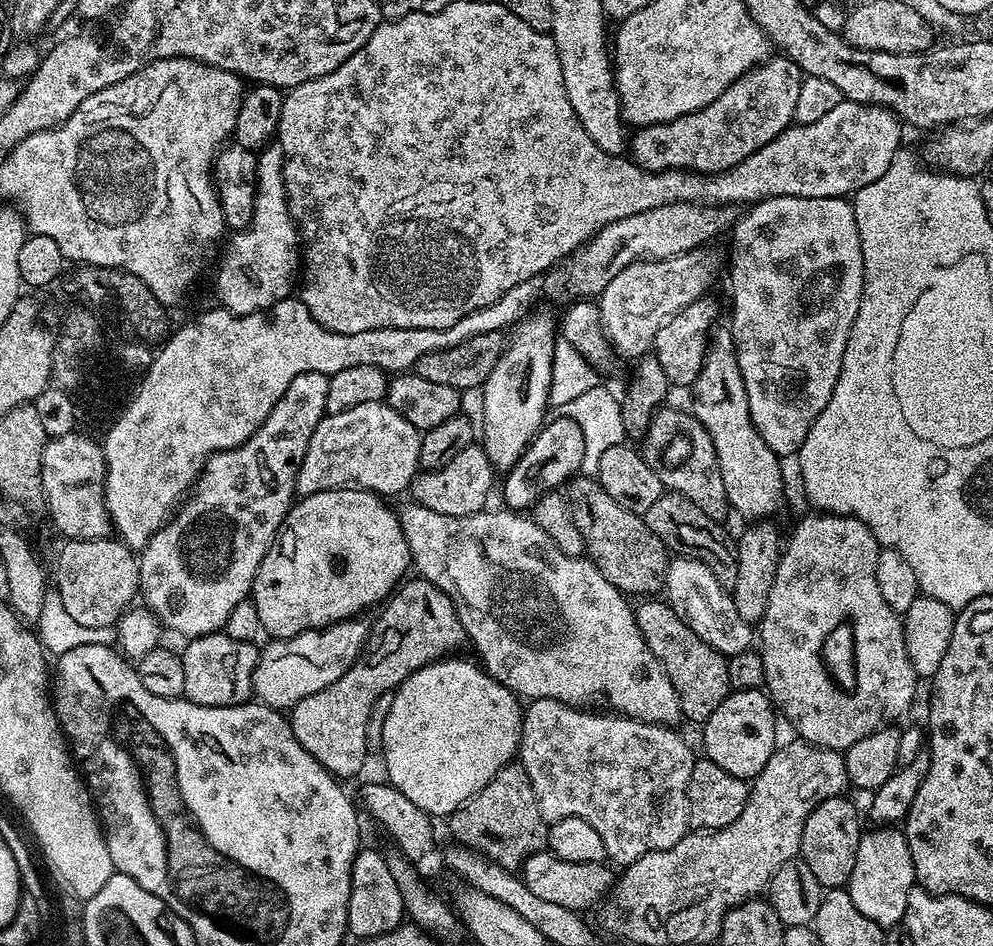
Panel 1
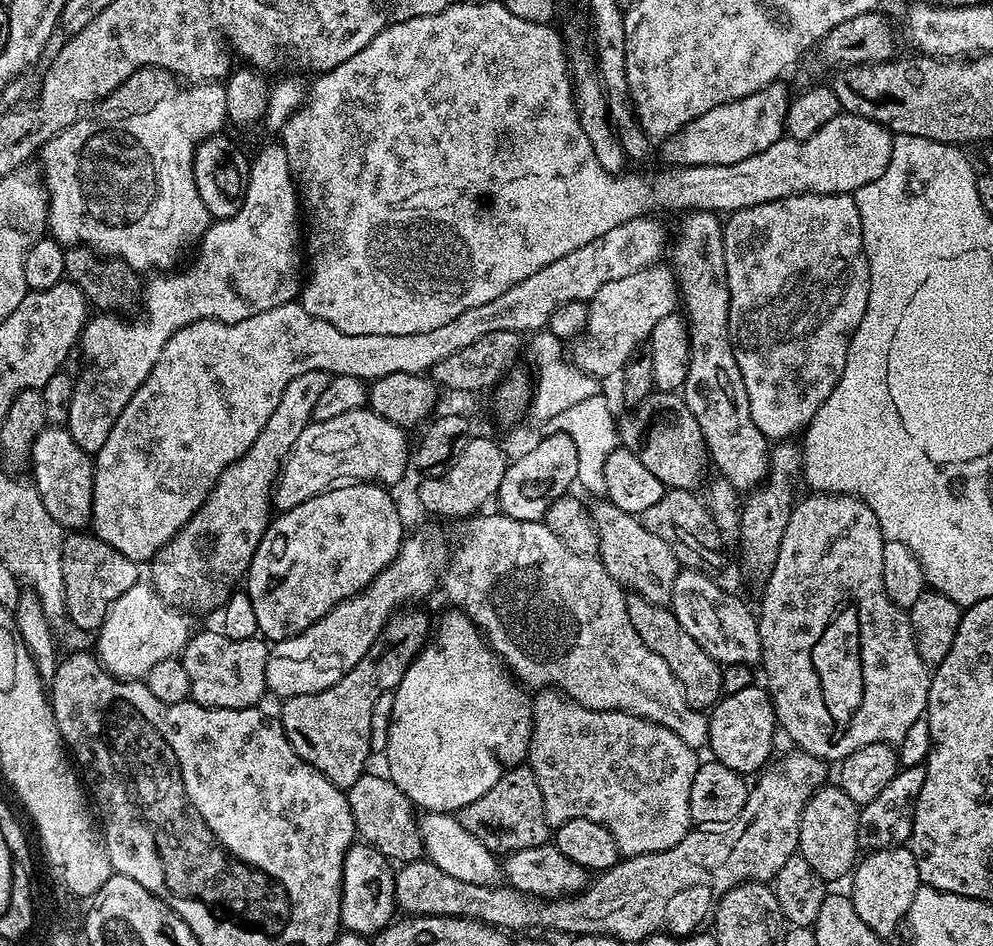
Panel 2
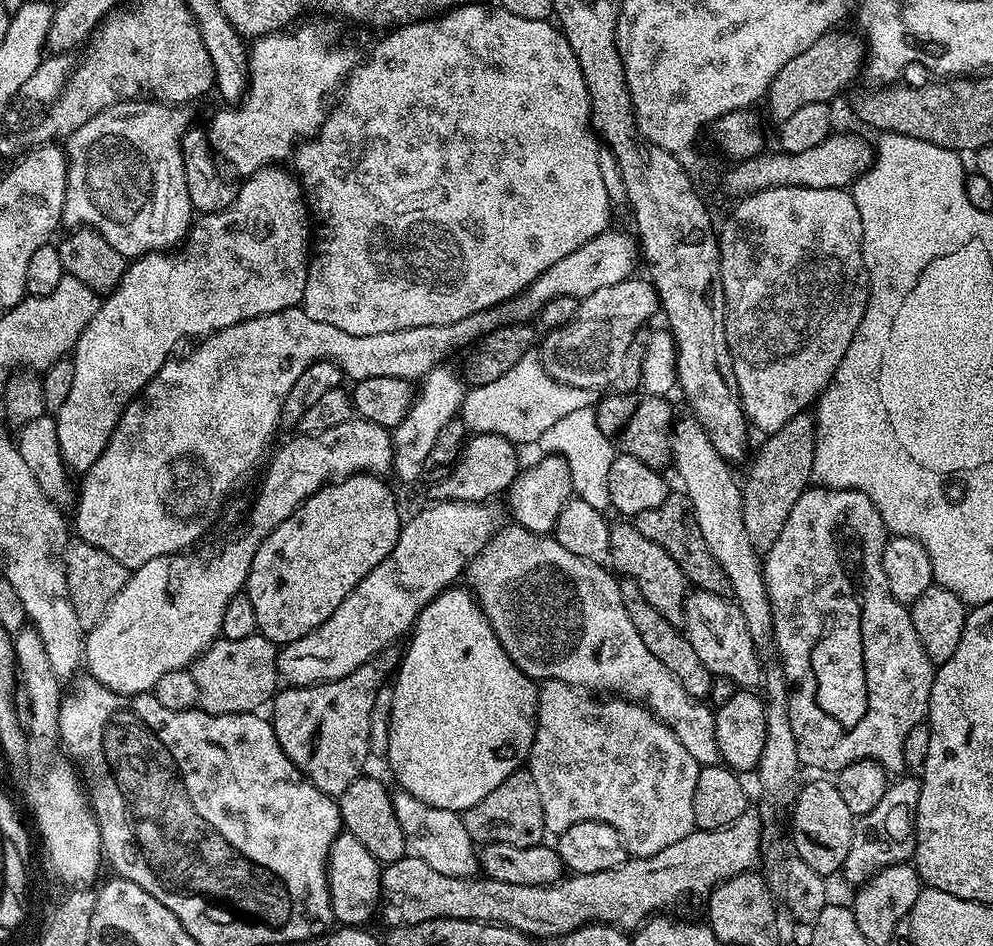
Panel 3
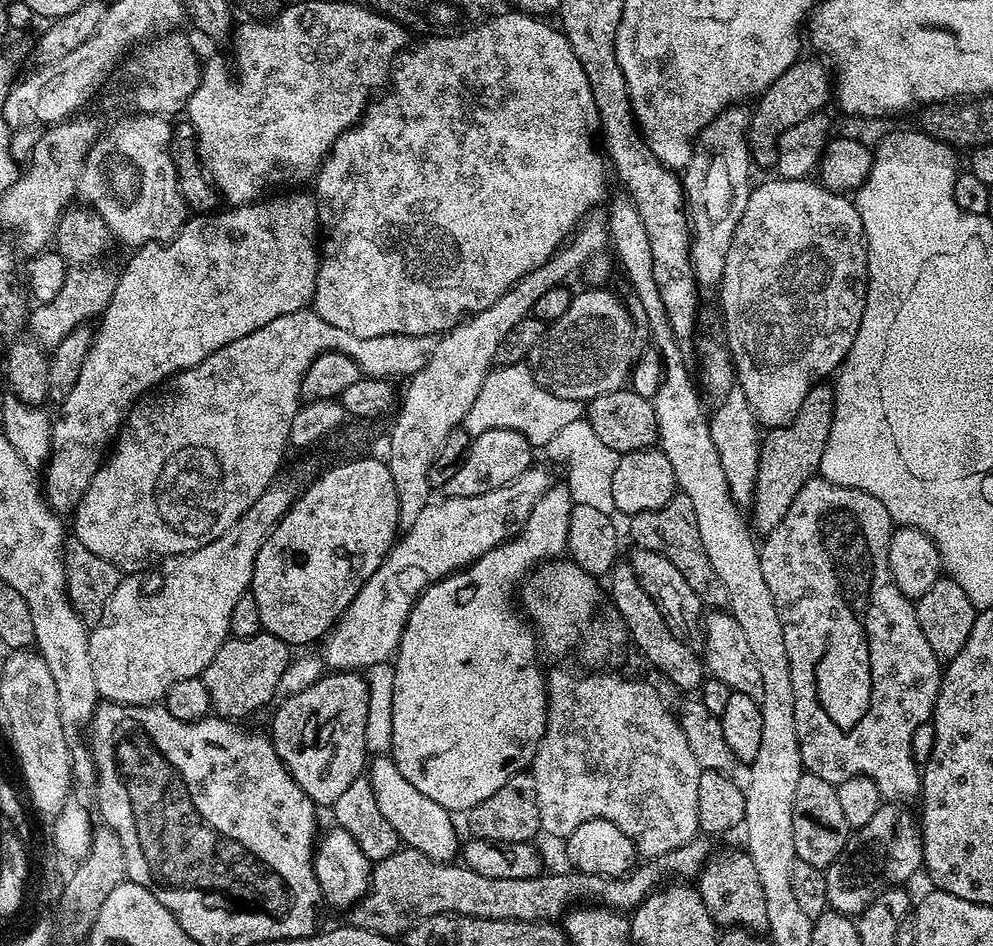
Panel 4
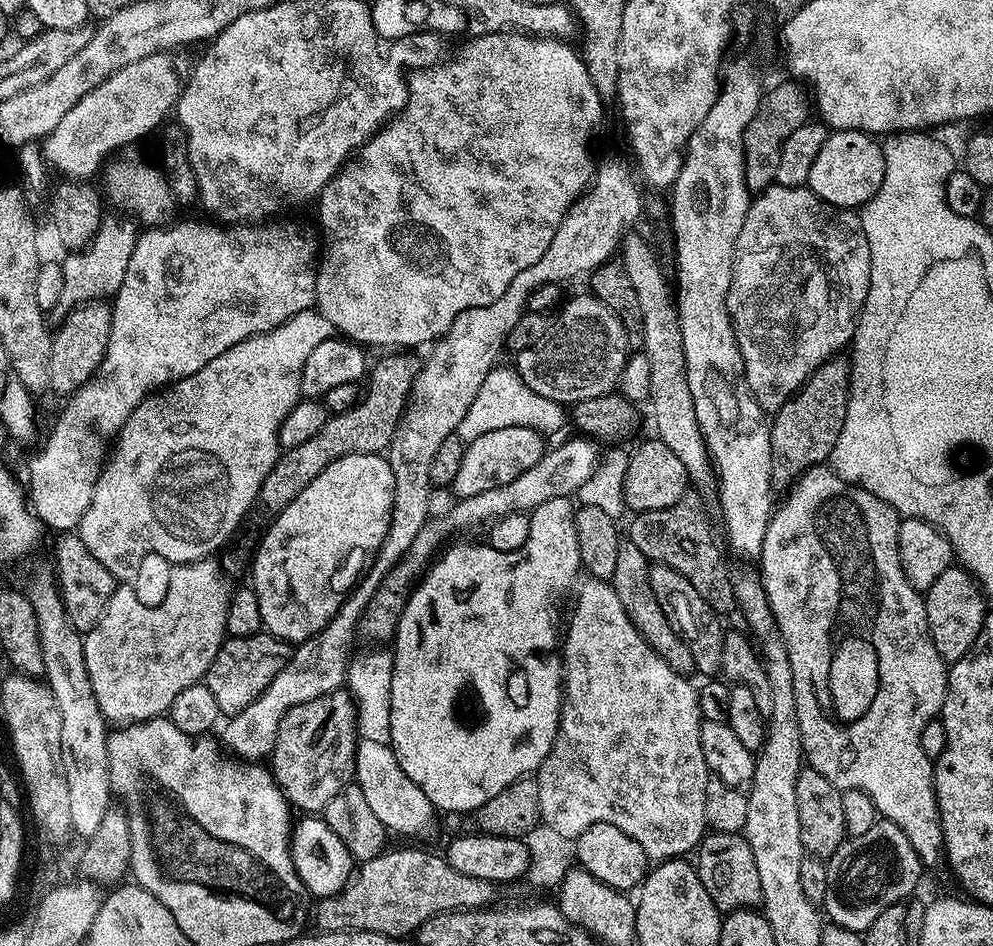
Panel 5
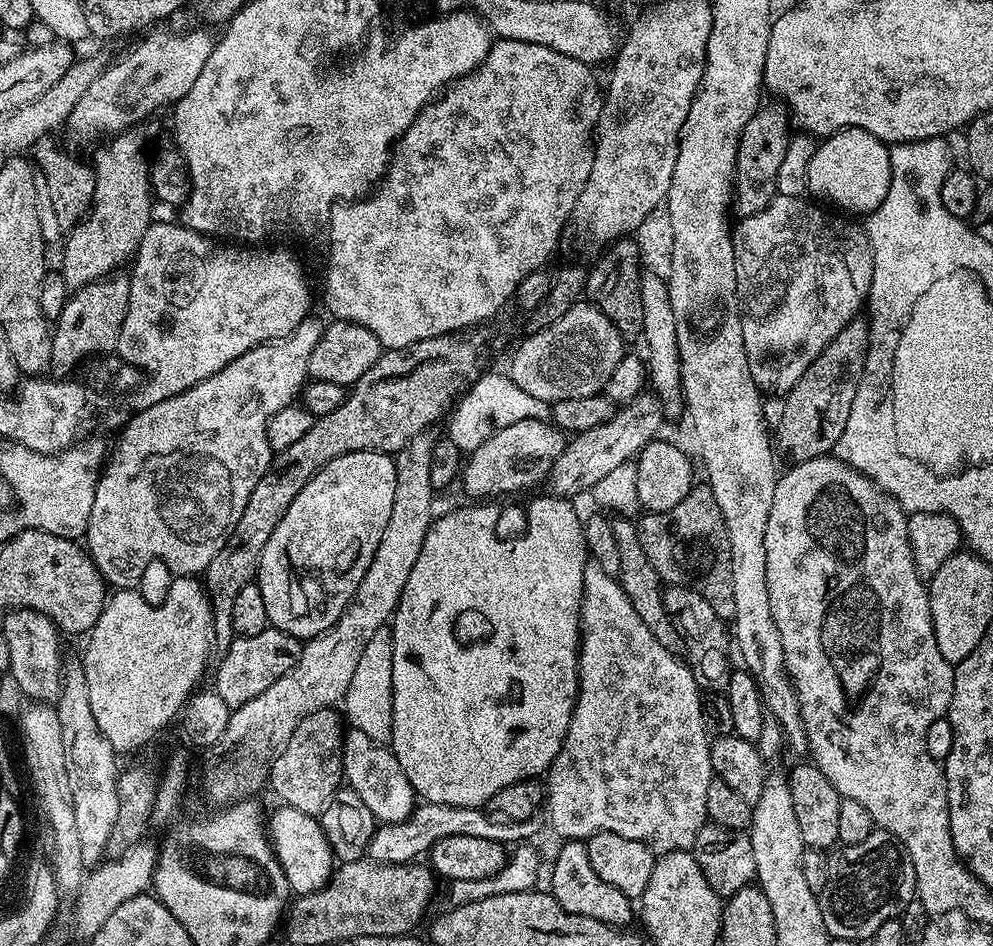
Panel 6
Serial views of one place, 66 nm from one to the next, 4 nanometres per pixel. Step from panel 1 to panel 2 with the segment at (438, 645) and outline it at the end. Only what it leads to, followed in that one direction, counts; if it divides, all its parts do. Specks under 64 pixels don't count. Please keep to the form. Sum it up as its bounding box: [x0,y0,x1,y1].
[278,606,430,789]

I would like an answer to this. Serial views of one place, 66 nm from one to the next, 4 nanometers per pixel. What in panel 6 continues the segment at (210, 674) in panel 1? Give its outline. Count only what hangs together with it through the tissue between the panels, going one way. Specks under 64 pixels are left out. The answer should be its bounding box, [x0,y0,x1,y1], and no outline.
[214,626,302,709]

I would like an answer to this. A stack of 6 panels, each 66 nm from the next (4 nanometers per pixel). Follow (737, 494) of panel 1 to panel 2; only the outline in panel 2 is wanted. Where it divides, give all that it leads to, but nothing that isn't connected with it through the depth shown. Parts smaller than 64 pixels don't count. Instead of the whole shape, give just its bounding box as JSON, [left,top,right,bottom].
[670,212,770,494]

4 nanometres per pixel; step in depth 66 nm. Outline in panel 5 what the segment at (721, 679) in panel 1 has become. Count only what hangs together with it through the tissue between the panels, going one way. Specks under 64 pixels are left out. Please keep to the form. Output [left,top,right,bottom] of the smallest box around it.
[610,538,695,676]

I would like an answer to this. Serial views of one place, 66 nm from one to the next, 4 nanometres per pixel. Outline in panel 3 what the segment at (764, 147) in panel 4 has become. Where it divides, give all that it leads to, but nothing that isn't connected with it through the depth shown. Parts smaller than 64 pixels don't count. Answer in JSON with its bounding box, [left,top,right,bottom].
[766,30,866,122]

